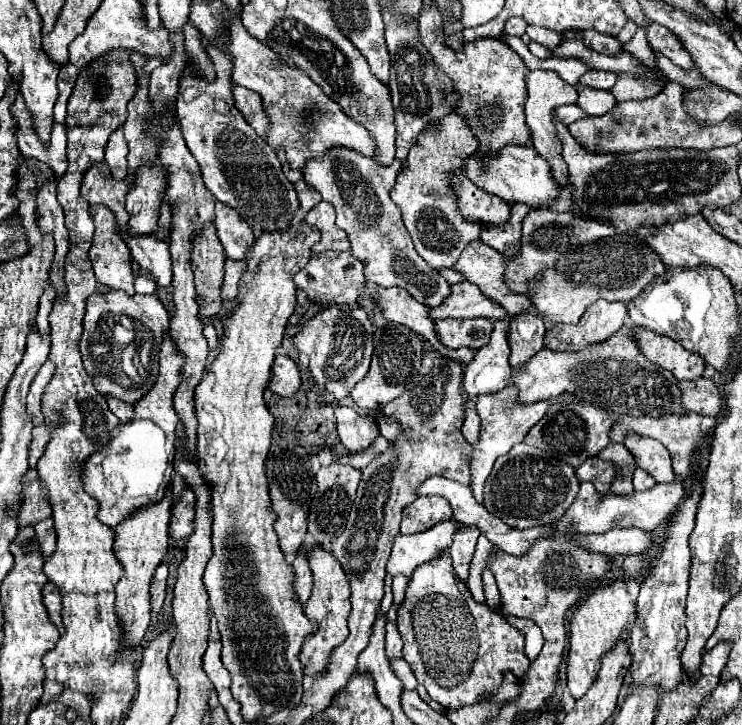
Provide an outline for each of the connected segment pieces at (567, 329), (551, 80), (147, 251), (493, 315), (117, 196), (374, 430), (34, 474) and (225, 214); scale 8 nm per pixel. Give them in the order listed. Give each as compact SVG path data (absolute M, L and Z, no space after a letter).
M598 299L596 303L592 303L586 309L586 313L580 317L580 321L576 325L570 325L570 323L550 325L546 331L546 347L554 349L554 351L578 351L592 343L602 343L624 325L626 315L628 315L626 303L608 303L604 299Z
M542 69L542 71L530 71L526 77L526 85L528 85L528 99L526 99L526 123L532 131L532 145L534 149L538 149L538 153L544 155L544 159L548 159L552 163L552 171L556 175L556 179L566 181L568 179L568 167L562 159L562 143L556 137L554 125L552 125L552 115L550 111L554 107L566 105L566 103L576 103L578 101L578 91L576 87L570 87L566 81L562 81L558 77L558 73L554 71Z
M120 229L120 233L132 253L132 259L138 261L140 267L152 271L152 275L160 287L170 287L172 285L172 263L170 263L168 243L158 241L152 235L130 237L128 231L122 231L122 229Z
M466 281L452 287L452 295L446 297L446 303L442 307L432 309L434 319L446 319L446 317L488 317L488 319L502 319L506 317L506 309L496 303L494 299L486 297L478 285Z
M102 163L102 167L92 165L88 169L88 173L82 179L80 191L82 191L84 199L88 199L92 205L104 203L106 207L110 207L114 211L120 227L128 225L128 213L124 209L124 201L126 201L130 187L126 181L116 181L110 175L110 169L106 167L106 163Z
M336 407L336 431L342 445L350 451L368 449L380 435L378 423L372 415L360 415L350 407Z
M30 463L30 469L22 477L22 503L20 503L18 515L12 515L12 517L18 519L18 529L22 529L26 525L36 525L40 521L52 517L48 493L40 485L36 463Z
M216 203L214 219L216 235L230 259L244 259L246 251L254 245L252 229L238 219L238 213L224 203Z

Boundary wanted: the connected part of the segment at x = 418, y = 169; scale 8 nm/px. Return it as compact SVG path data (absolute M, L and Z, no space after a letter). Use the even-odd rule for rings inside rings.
M450 113L442 119L431 121L429 127L422 131L422 137L418 137L416 145L410 149L404 163L406 167L398 171L396 183L390 191L392 201L402 211L402 221L414 241L418 255L422 255L422 259L434 269L454 267L462 251L472 241L480 239L482 227L478 227L478 223L466 223L466 219L462 219L454 203L454 195L446 183L446 171L460 167L464 163L464 157L476 151L476 145L478 139L470 135L470 129L462 123L462 119L458 119L458 115Z

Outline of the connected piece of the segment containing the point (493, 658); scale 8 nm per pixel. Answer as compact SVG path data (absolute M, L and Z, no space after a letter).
M442 555L440 559L416 567L406 597L398 609L396 627L404 641L402 657L410 663L418 683L426 687L428 695L446 709L460 709L464 705L488 701L498 693L506 671L512 671L522 679L530 667L530 659L524 653L524 633L514 629L498 611L472 597L466 583L456 575L450 555Z

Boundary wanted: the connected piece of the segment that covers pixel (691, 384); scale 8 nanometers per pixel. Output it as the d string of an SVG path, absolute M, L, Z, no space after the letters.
M700 377L694 381L682 381L682 407L698 415L718 415L724 407L724 395L716 381Z

